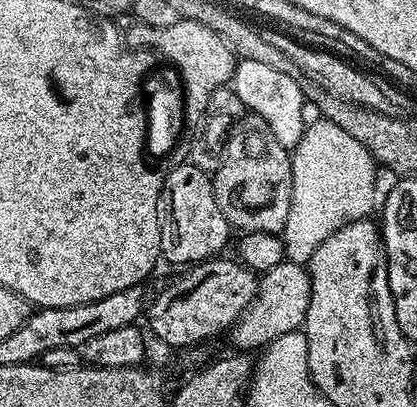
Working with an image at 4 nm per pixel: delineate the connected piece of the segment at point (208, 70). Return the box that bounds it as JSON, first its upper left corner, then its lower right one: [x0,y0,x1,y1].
[122,18,238,121]

